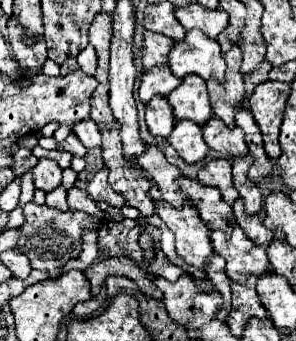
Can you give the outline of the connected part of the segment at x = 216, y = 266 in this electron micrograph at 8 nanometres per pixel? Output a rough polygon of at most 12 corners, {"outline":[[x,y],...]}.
{"outline":[[213,255],[205,273],[223,295],[217,319],[225,321],[231,311],[231,279],[225,261]]}

